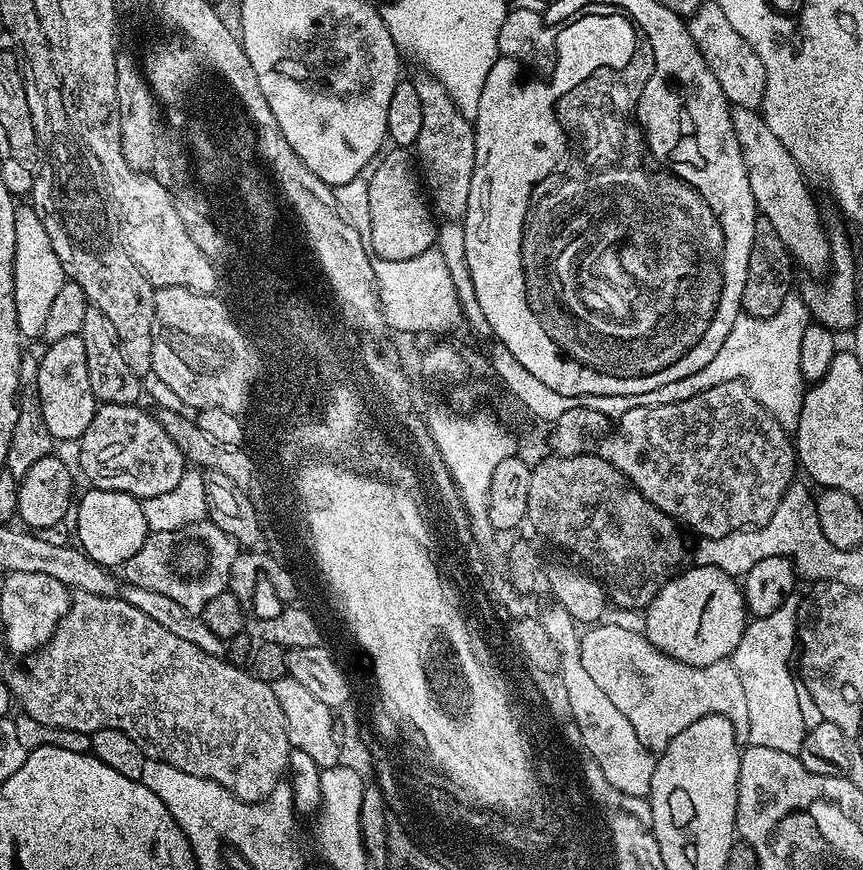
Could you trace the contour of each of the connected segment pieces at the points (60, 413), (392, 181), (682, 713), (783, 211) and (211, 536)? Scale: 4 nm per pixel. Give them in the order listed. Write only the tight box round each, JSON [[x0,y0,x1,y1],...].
[[38,335,98,441],[367,147,438,260],[580,622,750,754],[732,107,832,278],[122,518,238,613]]

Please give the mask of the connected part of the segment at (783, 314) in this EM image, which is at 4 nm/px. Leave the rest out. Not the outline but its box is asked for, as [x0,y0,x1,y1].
[634,299,802,430]

